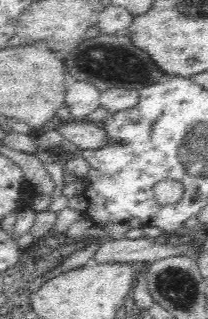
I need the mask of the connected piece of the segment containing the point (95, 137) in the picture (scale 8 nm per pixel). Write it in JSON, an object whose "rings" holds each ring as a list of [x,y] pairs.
{"rings":[[[74,121],[63,122],[54,130],[59,131],[67,140],[77,144],[82,149],[101,148],[107,142],[105,129],[101,124],[93,122]]]}

